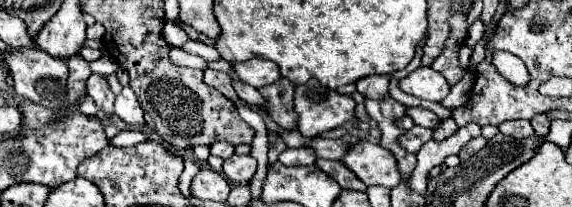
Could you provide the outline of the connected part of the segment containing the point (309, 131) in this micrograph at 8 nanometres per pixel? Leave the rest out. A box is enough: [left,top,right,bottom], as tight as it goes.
[294,79,356,137]

